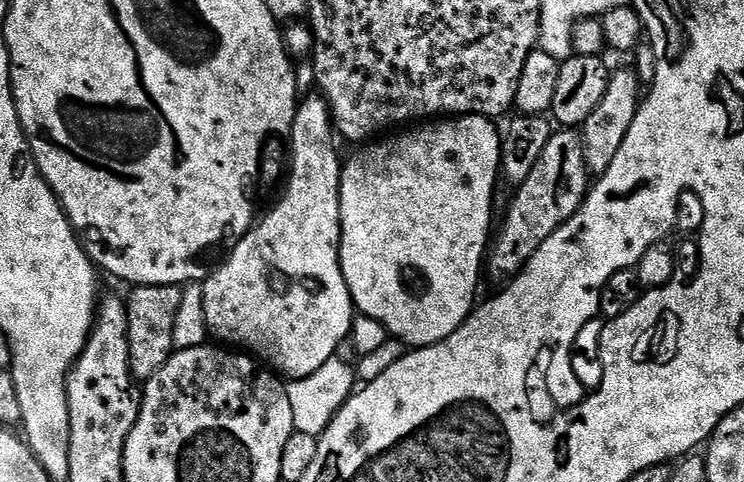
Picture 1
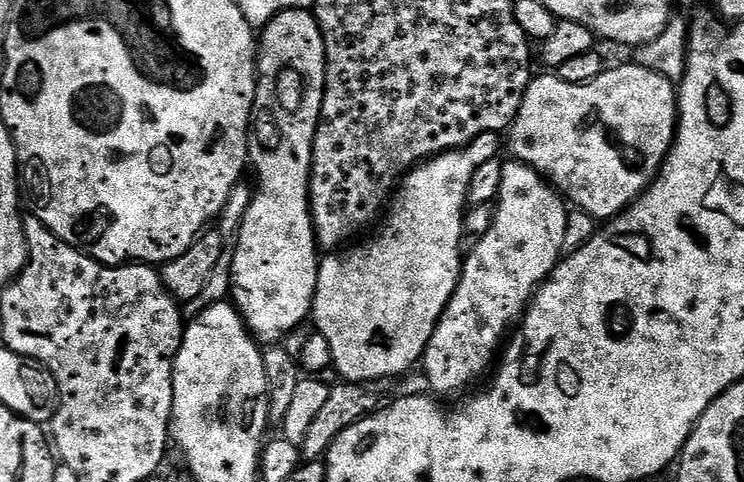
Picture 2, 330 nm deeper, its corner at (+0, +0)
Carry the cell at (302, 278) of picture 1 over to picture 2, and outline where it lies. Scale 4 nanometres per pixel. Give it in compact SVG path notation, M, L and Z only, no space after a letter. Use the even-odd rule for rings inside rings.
M291 8L290 10L286 10L285 12L280 12L277 16L274 17L271 22L263 25L262 31L264 33L259 33L258 36L258 59L256 61L256 97L254 98L254 102L252 103L252 123L248 126L248 160L250 161L251 167L252 164L256 167L256 180L260 183L260 193L257 194L256 197L253 198L252 201L248 204L248 209L244 212L244 221L240 224L240 233L236 236L236 249L231 249L230 252L230 260L232 256L232 297L230 297L231 303L234 305L237 312L240 313L240 316L243 318L245 324L248 325L249 332L252 333L253 337L261 345L264 346L276 346L283 341L285 336L289 336L292 331L296 328L301 327L307 321L312 314L312 303L314 302L314 298L316 297L316 287L318 286L318 270L320 269L321 257L319 255L316 256L316 252L318 253L318 245L316 243L316 231L314 230L314 226L312 225L312 207L310 206L310 202L308 201L308 183L310 182L310 174L312 173L312 143L314 142L314 138L316 137L316 127L320 125L320 111L322 110L322 102L324 101L324 84L320 81L320 75L326 74L326 50L324 49L324 39L322 38L322 34L320 33L320 23L316 21L315 15L311 11L302 9L302 8Z

